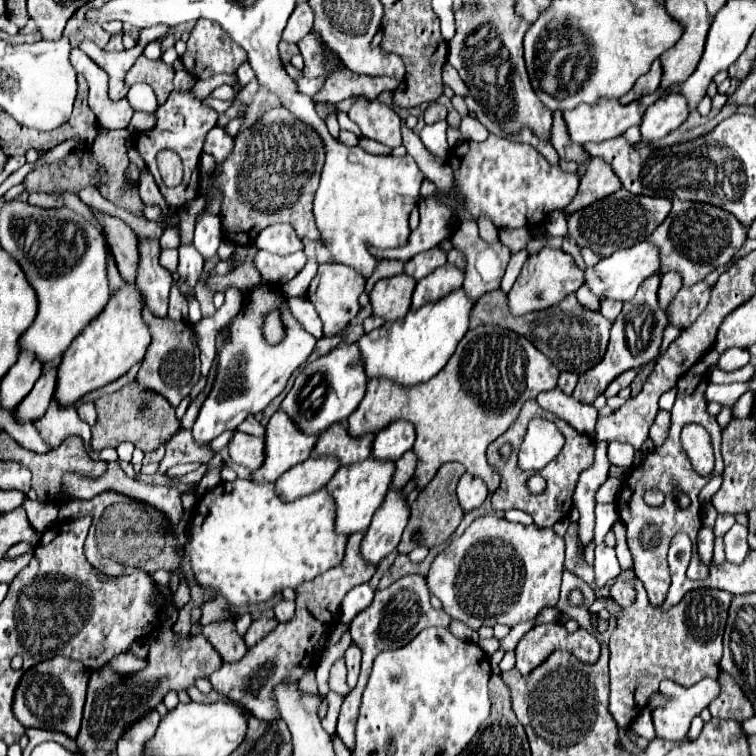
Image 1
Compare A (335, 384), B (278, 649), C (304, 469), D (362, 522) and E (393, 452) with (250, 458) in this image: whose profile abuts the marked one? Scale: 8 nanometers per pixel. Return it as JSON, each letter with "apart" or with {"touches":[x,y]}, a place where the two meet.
{"A":"apart","B":"apart","C":"apart","D":"apart","E":"apart"}

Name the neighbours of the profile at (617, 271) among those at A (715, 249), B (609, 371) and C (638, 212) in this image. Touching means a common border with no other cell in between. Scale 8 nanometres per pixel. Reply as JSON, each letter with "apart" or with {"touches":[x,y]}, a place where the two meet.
{"A":{"touches":[659,254]},"B":{"touches":[639,286]},"C":{"touches":[625,247]}}

